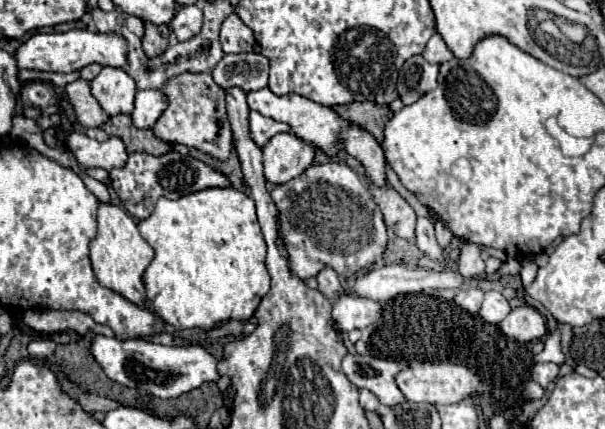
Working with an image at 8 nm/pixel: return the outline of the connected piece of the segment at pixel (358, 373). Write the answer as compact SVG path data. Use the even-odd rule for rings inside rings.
M348 353L342 359L342 371L348 381L358 389L372 391L382 405L398 405L404 401L404 395L394 385L394 375L402 369L400 363L378 359L374 355Z

